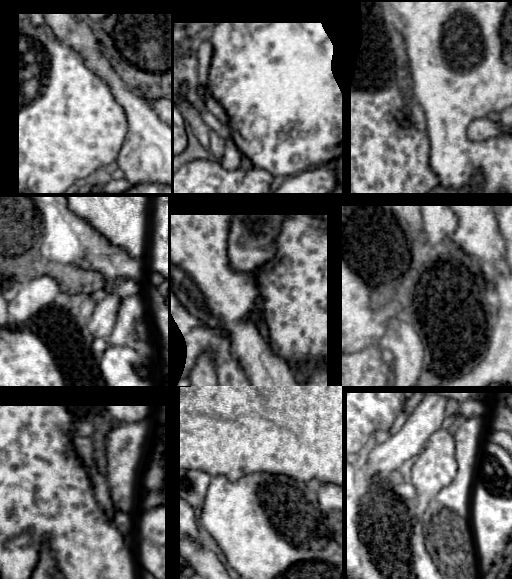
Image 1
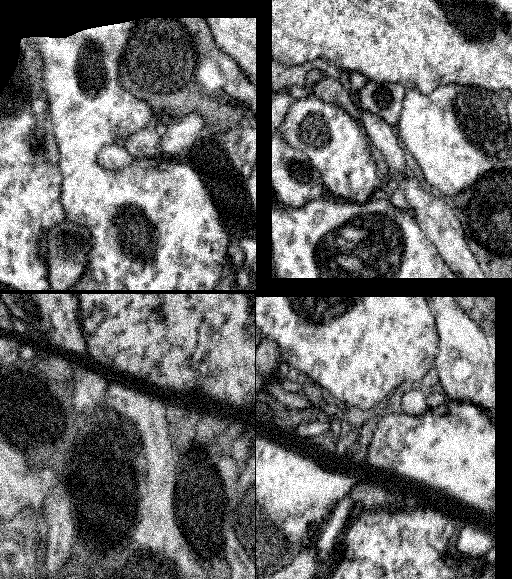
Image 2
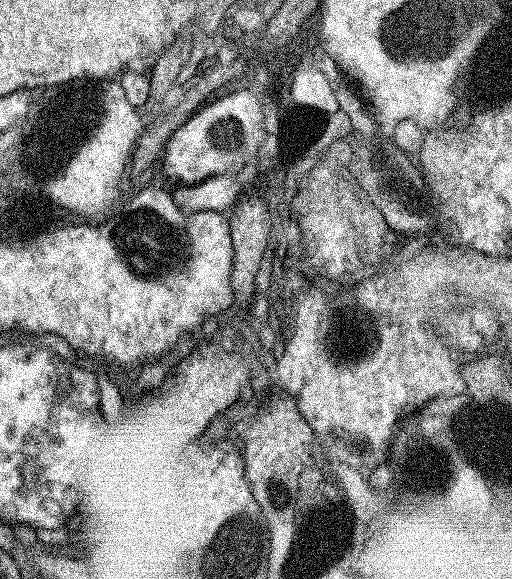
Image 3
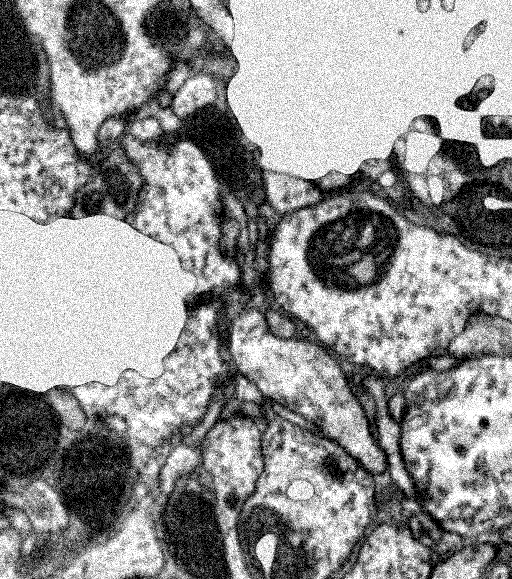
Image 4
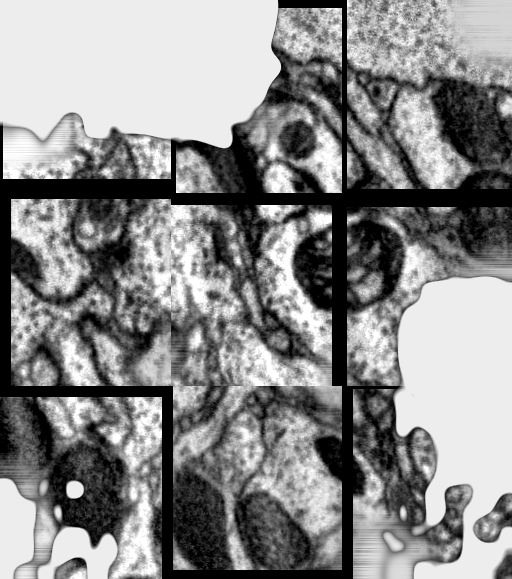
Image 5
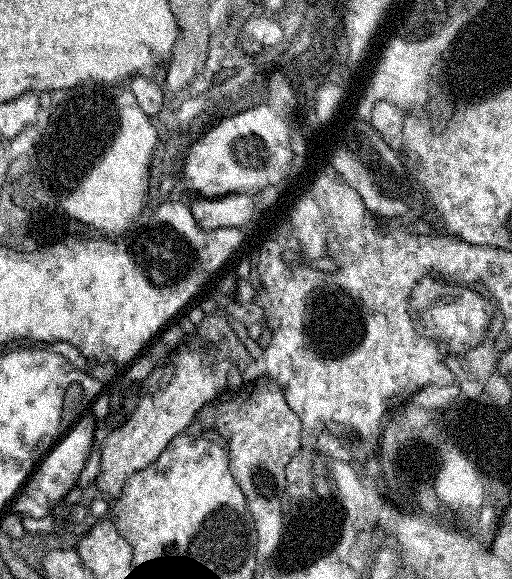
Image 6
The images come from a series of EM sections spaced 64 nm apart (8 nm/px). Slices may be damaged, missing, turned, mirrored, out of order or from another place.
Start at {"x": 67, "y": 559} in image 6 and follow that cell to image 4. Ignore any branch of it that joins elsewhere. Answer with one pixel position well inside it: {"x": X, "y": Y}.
{"x": 451, "y": 575}

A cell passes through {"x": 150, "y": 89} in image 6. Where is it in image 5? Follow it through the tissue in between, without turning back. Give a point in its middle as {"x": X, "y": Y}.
{"x": 382, "y": 93}

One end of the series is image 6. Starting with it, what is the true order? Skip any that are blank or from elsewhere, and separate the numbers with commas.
6, 3, 4, 5, 1, 2

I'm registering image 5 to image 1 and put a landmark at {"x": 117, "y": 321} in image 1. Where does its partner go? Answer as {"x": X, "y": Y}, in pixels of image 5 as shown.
{"x": 273, "y": 132}

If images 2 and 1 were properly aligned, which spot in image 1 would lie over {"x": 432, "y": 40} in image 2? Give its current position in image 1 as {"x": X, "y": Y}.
{"x": 238, "y": 430}

